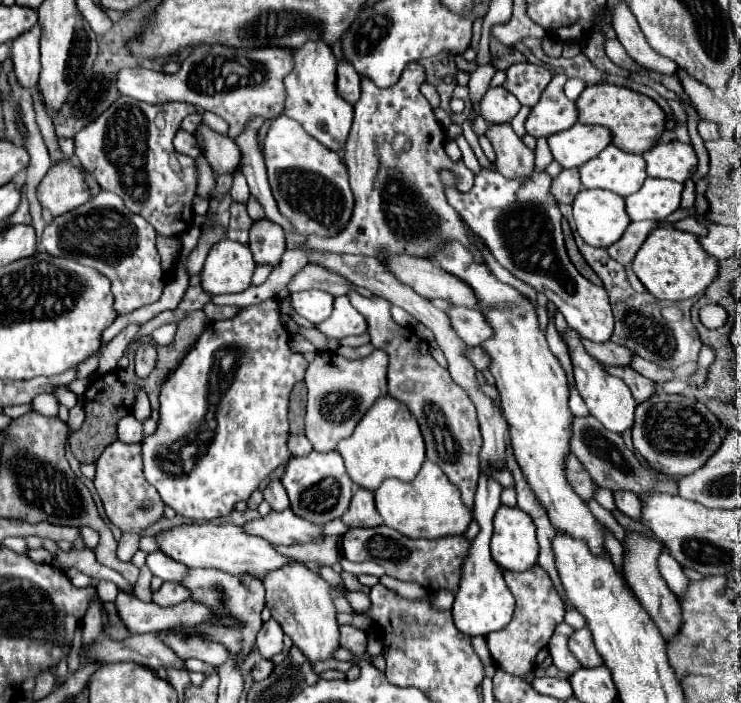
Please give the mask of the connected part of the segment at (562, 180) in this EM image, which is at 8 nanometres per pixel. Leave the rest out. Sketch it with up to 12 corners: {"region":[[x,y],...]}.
{"region":[[563,169],[553,179],[557,203],[573,203],[581,191],[579,169]]}

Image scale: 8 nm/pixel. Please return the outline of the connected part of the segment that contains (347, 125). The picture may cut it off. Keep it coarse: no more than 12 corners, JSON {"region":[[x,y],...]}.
{"region":[[323,41],[293,49],[283,113],[341,153],[353,105]]}

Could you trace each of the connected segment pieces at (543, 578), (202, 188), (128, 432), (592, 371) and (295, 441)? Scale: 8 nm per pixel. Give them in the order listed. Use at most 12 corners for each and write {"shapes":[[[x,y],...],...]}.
{"shapes":[[[539,565],[505,571],[515,613],[487,635],[495,665],[523,677],[563,621]],[[201,155],[199,167],[199,187],[197,195],[203,199],[211,197],[215,187],[213,169]],[[133,415],[117,423],[117,437],[123,443],[139,443],[143,427]],[[567,331],[575,385],[603,427],[635,423],[627,385],[603,371]],[[289,435],[287,447],[293,457],[313,449],[305,435]]]}

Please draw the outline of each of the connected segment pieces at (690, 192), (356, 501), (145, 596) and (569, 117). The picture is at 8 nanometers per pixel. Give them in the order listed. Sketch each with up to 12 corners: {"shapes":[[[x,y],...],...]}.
{"shapes":[[[685,183],[681,207],[689,209],[695,203],[695,183]],[[357,489],[343,513],[347,527],[377,527],[373,491]],[[140,568],[134,593],[144,602],[152,602],[149,569]],[[555,75],[525,129],[549,137],[577,123],[577,105]]]}

